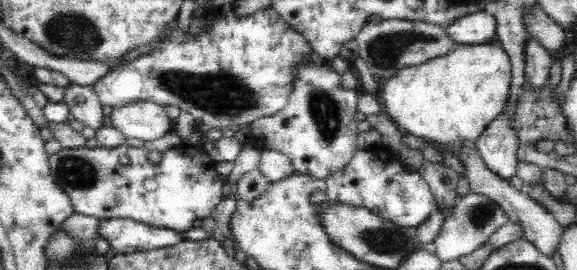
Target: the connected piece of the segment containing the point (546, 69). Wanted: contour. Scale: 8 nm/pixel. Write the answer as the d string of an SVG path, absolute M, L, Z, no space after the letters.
M530 38L525 52L525 75L534 91L539 91L548 82L552 62L550 54Z

